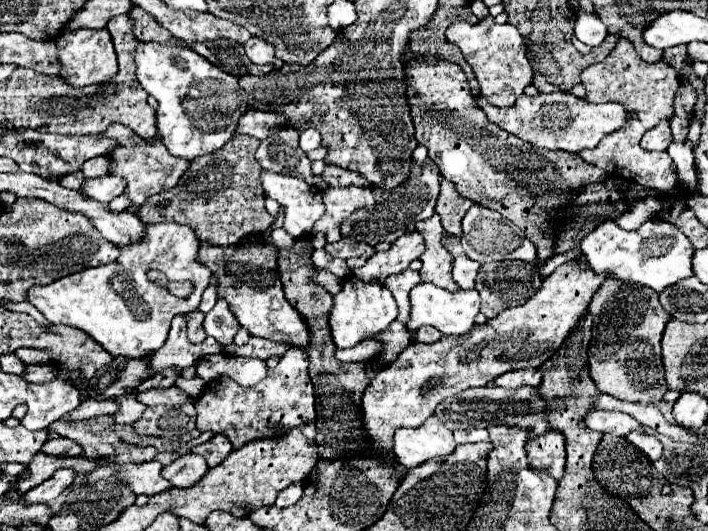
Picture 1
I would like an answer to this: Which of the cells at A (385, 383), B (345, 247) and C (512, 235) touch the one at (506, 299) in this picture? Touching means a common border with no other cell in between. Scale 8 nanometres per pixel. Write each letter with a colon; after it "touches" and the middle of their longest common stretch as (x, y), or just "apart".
A: touches (519, 304)
B: apart
C: touches (509, 259)

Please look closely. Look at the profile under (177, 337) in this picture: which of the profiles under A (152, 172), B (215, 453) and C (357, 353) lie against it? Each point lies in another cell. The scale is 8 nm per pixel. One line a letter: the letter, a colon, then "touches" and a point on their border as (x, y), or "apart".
A: apart
B: apart
C: apart

